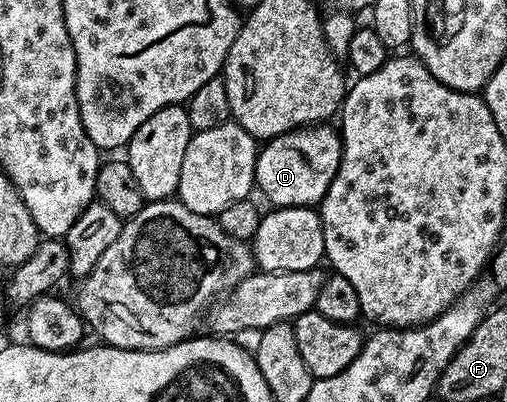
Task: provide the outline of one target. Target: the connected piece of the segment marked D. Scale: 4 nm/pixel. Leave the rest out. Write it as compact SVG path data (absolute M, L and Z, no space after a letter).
M319 123L301 129L294 129L290 133L281 133L278 137L269 138L259 148L254 172L254 184L257 192L263 193L271 202L271 206L280 209L292 207L314 207L324 199L328 187L332 187L332 179L336 179L336 171L340 167L342 158L342 139L333 124Z

